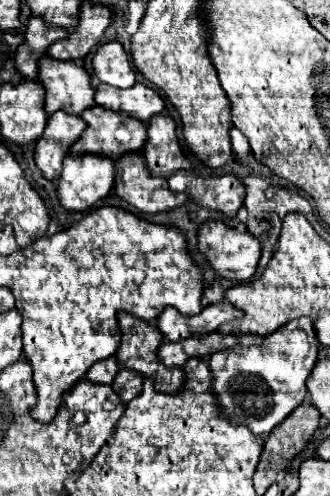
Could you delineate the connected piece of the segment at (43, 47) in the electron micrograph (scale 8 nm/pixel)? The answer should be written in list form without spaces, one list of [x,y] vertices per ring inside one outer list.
[[[30,17],[28,29],[24,35],[24,43],[16,51],[16,69],[24,79],[38,77],[38,61],[42,55],[46,55],[48,47],[54,41],[60,41],[68,37],[68,29],[64,27],[52,27],[40,17]]]

